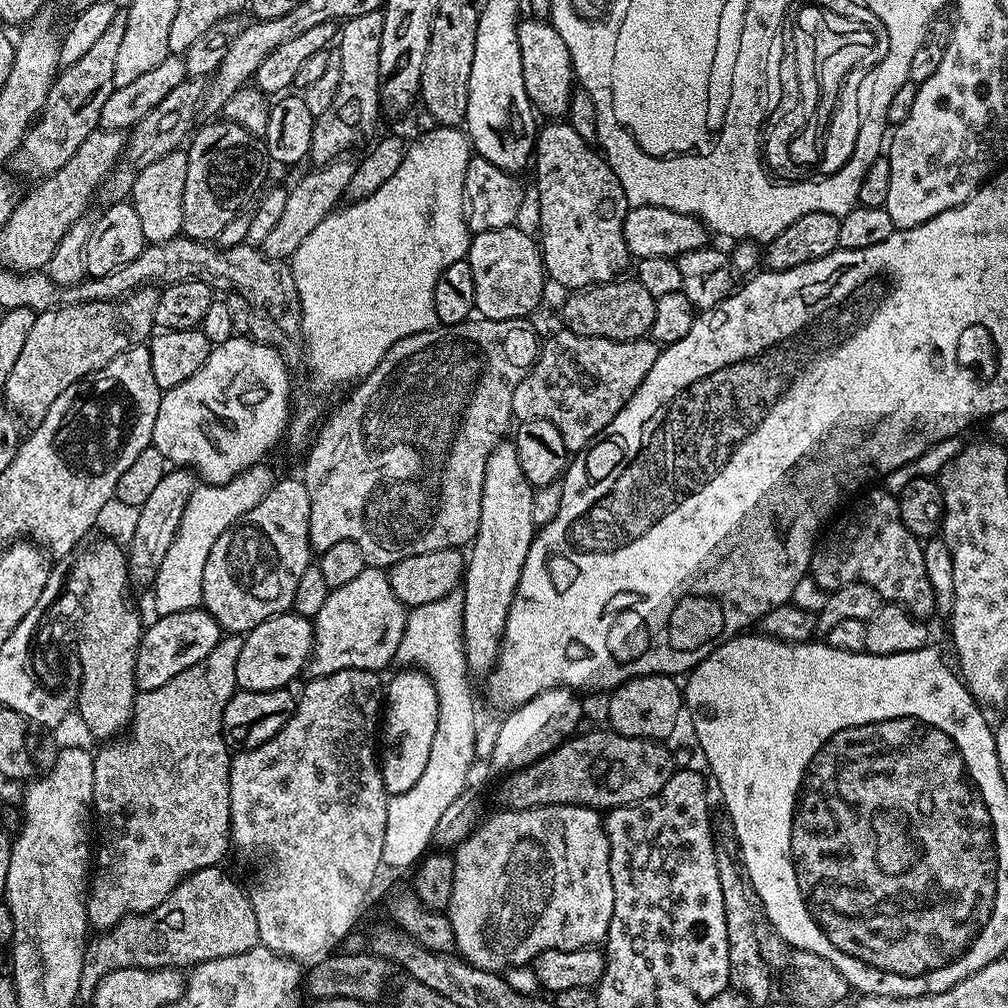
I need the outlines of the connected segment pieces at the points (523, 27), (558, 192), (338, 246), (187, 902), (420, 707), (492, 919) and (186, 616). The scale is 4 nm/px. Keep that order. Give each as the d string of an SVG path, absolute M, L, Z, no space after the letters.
M524 18L518 26L518 50L522 50L522 78L533 109L544 118L567 117L574 91L572 59L562 34L544 18Z
M548 122L539 129L536 134L536 146L534 149L534 168L536 164L536 196L540 199L540 232L538 240L542 245L542 255L544 257L544 267L549 281L557 280L564 287L564 290L575 290L578 288L589 288L591 284L605 284L607 280L617 279L620 272L627 264L630 264L626 238L624 237L624 219L630 207L626 194L622 190L622 182L614 174L614 170L608 165L607 159L593 145L587 144L579 134L574 131L574 126L566 122Z
M432 126L432 129L421 140L407 145L402 158L402 166L398 166L398 170L384 185L378 186L378 190L374 190L374 194L370 194L364 200L352 200L337 207L335 212L331 212L326 219L318 222L314 234L310 234L310 238L306 238L306 242L302 242L302 246L298 246L298 250L291 256L290 267L294 274L294 282L300 299L300 331L303 343L304 340L308 343L308 368L318 383L349 383L348 385L351 385L353 382L359 382L371 374L374 366L378 366L378 362L382 362L382 358L386 358L386 354L390 350L390 346L394 346L394 342L398 342L410 334L422 334L426 330L437 327L438 321L434 310L434 286L438 282L442 270L446 270L446 266L454 266L454 262L465 259L468 254L470 233L468 222L464 218L466 207L464 183L466 182L466 166L472 161L473 155L472 142L463 127Z
M223 867L203 868L190 874L177 886L154 910L129 914L125 920L115 924L113 928L101 931L87 941L82 962L82 974L79 995L90 998L102 978L114 970L123 968L179 968L187 969L213 960L226 958L234 954L242 954L246 950L260 944L258 934L258 918L254 918L254 906L248 901L248 892L240 889L226 873Z
M405 667L389 684L387 681L386 703L382 708L382 735L378 740L378 759L382 782L389 797L406 794L406 790L411 790L418 783L418 778L422 778L426 762L430 759L430 746L434 743L434 730L437 726L438 694L434 694L434 682L430 682L425 672L419 668Z
M555 804L541 808L527 808L521 812L500 810L497 813L497 816L490 817L485 824L484 821L477 823L470 835L454 849L456 857L454 894L450 894L446 915L454 930L455 951L476 968L503 973L509 968L531 965L533 958L542 950L591 948L607 940L610 918L614 914L614 882L610 878L610 846L601 813L595 808L584 808L580 804Z
M203 607L182 610L178 614L156 616L153 624L143 629L136 655L134 678L140 692L158 690L158 686L166 686L170 678L182 674L182 670L190 670L194 662L202 662L214 646L218 646L222 629L218 622L205 612Z

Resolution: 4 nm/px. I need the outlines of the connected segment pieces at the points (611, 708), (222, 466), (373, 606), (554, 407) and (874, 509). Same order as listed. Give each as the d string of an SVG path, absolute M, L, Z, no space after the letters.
M633 676L619 688L615 689L607 697L608 700L608 720L611 731L621 732L624 736L633 736L643 740L667 741L668 735L676 728L680 716L682 720L682 688L679 683L670 676Z
M233 335L232 339L215 345L211 354L208 355L207 362L202 366L202 370L198 370L198 374L190 374L190 378L186 378L186 382L182 382L177 388L167 389L161 395L160 405L158 406L158 418L154 418L154 434L152 435L151 447L159 450L169 465L183 466L195 472L197 477L205 484L225 484L230 482L230 478L234 478L240 472L244 472L248 468L257 467L263 461L260 459L279 440L283 441L285 439L290 423L290 413L293 411L292 380L288 377L288 368L284 365L283 359L285 360L285 357L282 355L279 347L273 346L268 342L261 342L256 338L249 338L247 335Z
M366 566L354 582L331 589L312 626L312 652L308 655L309 677L338 674L338 670L370 670L380 672L396 659L398 642L406 626L408 612L390 590L387 571Z
M560 330L557 336L543 341L532 369L526 374L526 378L522 378L522 382L518 382L518 390L514 390L512 415L517 421L545 420L558 426L562 442L566 442L569 453L575 454L597 439L604 427L616 417L618 410L626 406L626 402L635 394L638 386L642 386L646 374L650 374L650 366L654 366L661 351L661 345L651 338L607 340Z
M887 490L867 492L856 498L861 500L853 499L835 517L834 523L827 529L828 540L821 539L817 543L810 569L813 582L829 594L850 582L862 582L866 586L874 586L885 602L900 604L910 615L931 617L936 610L934 590L930 586L930 578L926 578L921 541L906 530L900 501L893 493Z

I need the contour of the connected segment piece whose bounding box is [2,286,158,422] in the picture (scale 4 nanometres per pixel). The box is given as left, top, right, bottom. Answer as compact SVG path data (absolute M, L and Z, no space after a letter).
M145 286L118 300L65 304L39 313L2 389L2 396L8 399L7 407L25 421L39 422L62 390L84 376L91 376L133 344L147 341L153 335L157 295L155 287Z

